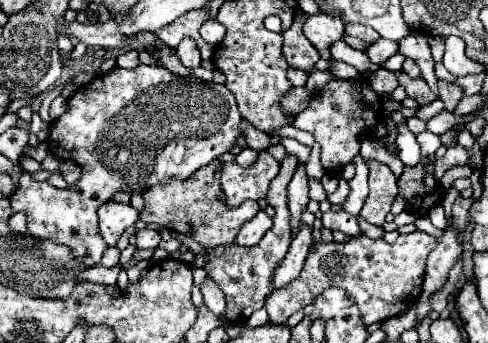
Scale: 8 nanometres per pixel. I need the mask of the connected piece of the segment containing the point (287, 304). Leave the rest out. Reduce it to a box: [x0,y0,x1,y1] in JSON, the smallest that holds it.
[265,230,437,326]

